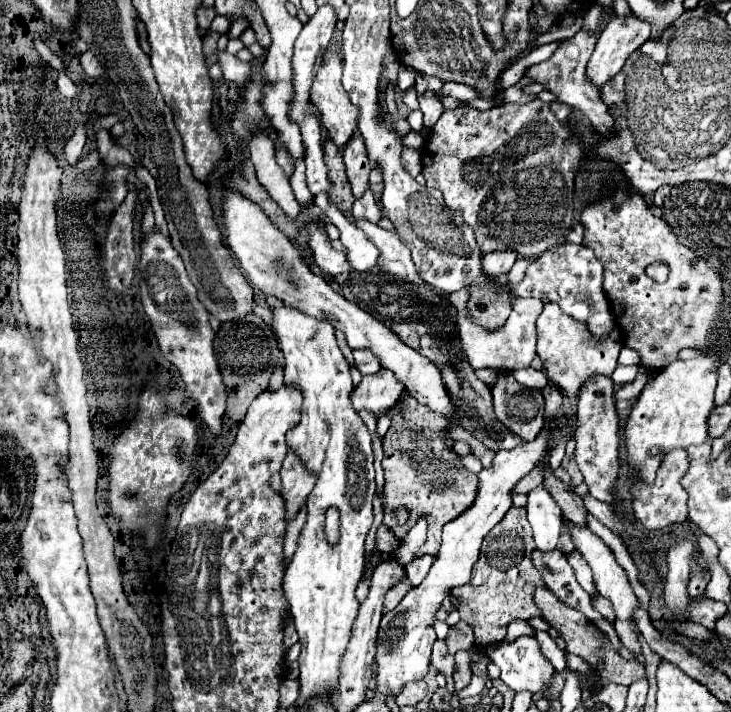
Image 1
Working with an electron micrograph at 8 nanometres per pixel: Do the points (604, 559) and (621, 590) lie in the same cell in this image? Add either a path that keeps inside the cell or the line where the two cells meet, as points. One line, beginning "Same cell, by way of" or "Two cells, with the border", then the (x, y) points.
Same cell, by way of (611, 576)

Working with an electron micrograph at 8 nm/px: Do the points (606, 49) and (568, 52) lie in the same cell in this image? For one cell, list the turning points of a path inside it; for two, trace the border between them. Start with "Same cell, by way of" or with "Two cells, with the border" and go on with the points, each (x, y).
Two cells, with the border (600, 90), (585, 81), (585, 67), (595, 50), (600, 32), (604, 30), (607, 23), (614, 16)

